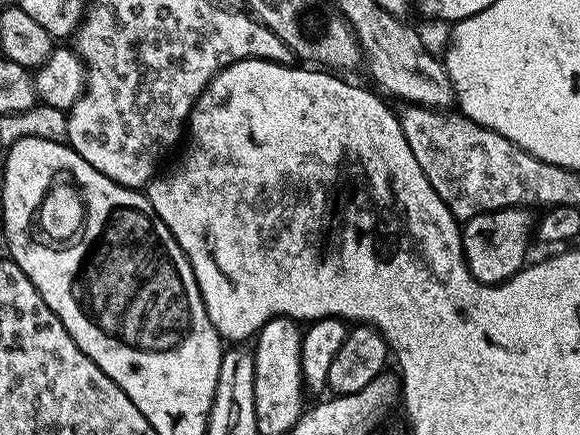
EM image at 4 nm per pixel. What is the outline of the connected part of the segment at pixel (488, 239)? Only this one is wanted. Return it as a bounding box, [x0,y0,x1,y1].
[462,208,537,284]

